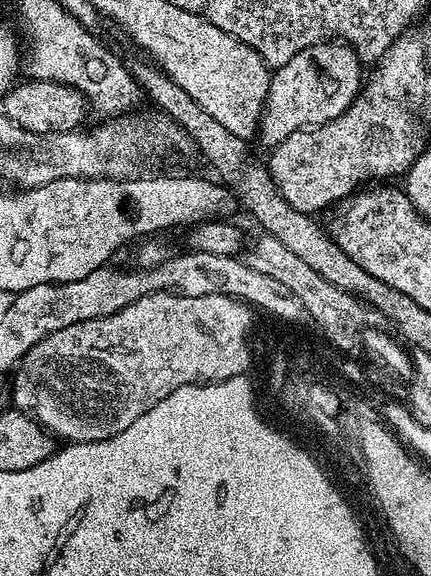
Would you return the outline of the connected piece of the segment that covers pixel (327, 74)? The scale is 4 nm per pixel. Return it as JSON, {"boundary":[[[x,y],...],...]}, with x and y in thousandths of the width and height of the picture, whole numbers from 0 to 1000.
{"boundary":[[[754,73],[691,87],[664,115],[631,125],[613,194],[603,200],[599,243],[629,260],[691,226],[733,222],[791,201],[835,165],[835,123],[840,113],[826,89],[796,73]]]}

